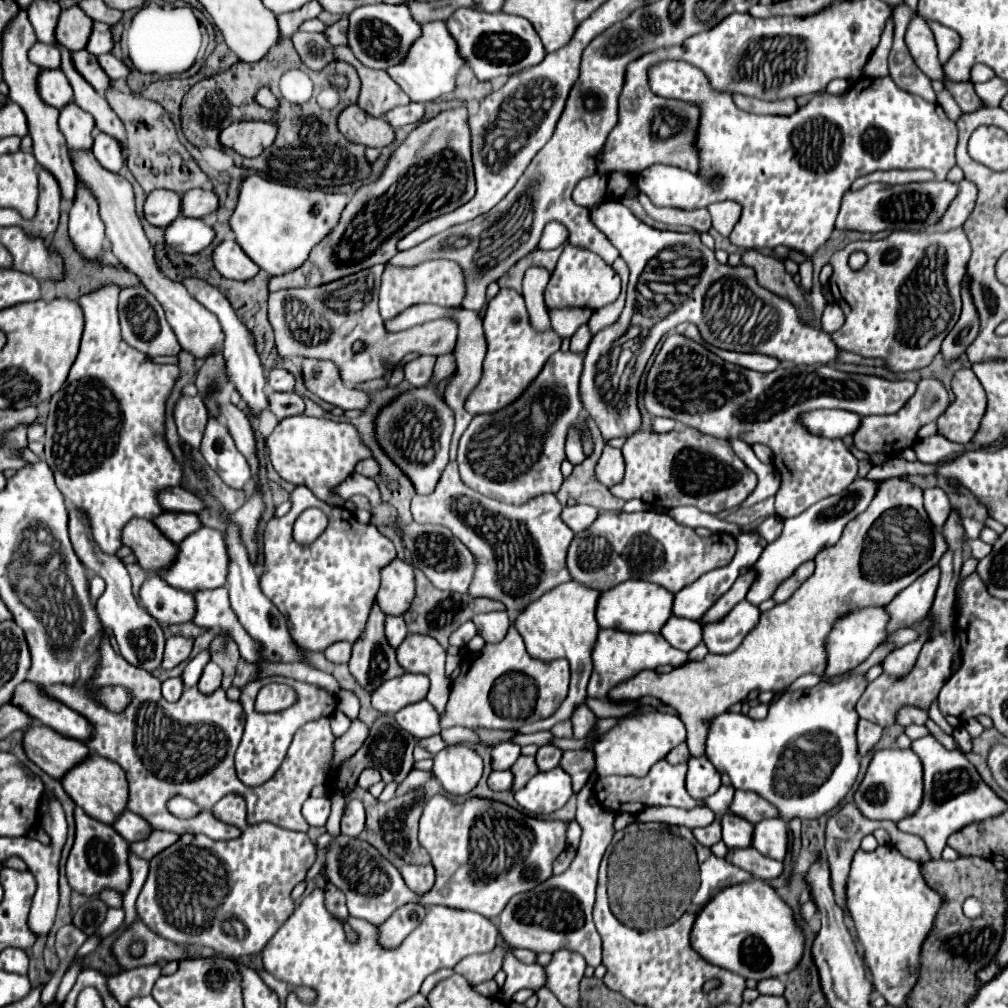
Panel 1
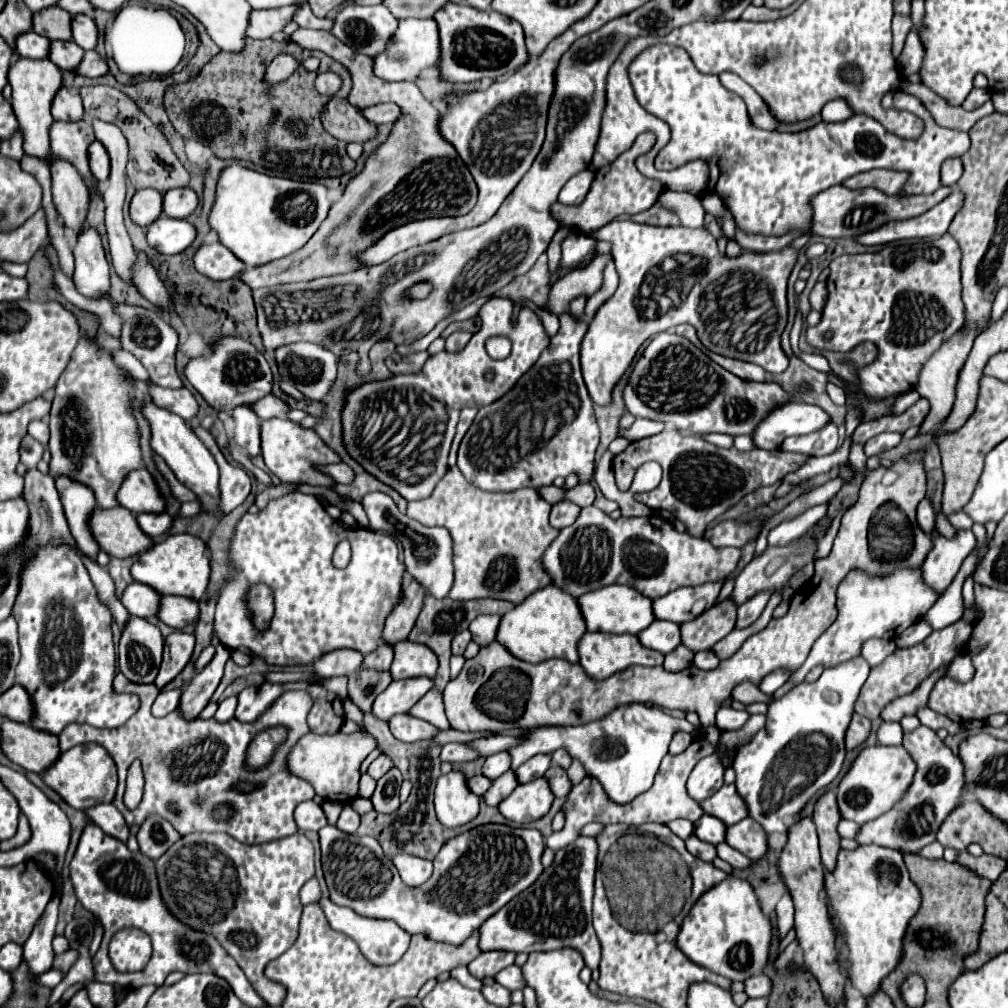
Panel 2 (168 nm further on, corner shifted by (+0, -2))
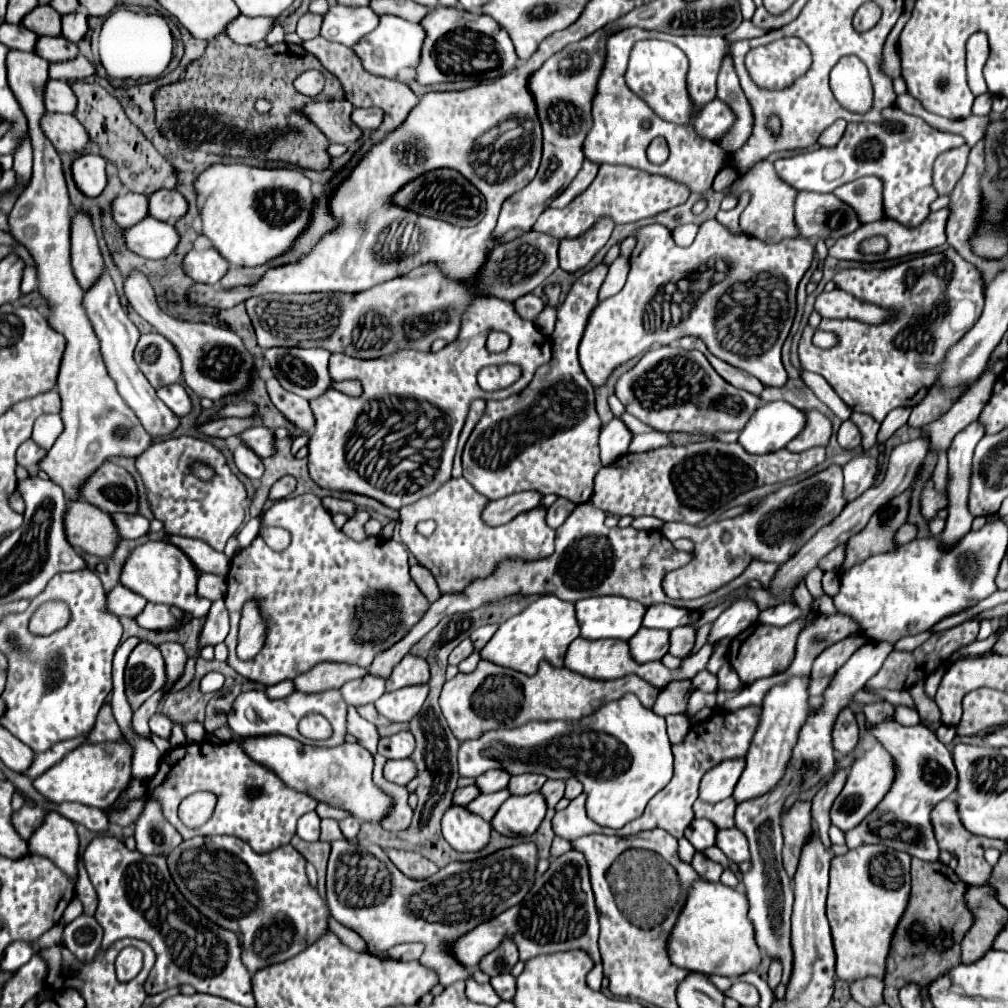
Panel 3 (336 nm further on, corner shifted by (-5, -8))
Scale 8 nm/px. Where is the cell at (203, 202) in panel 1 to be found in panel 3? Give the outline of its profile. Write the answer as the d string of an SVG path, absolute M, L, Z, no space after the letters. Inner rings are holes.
M157 190L149 196L149 216L163 220L163 222L175 222L187 212L187 202L177 190Z

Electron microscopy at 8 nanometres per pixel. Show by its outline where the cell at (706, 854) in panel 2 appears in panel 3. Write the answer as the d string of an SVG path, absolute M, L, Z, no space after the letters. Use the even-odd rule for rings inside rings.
M699 852L695 854L691 866L693 866L693 870L695 870L703 880L707 880L707 882L719 882L721 872L723 872L723 866L721 866L721 864L707 860L707 858L705 858L703 854L699 854Z

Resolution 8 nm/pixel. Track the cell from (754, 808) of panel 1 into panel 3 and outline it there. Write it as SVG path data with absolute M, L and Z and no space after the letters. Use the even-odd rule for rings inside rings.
M727 798L721 800L717 804L709 804L709 802L701 802L697 800L693 810L695 810L695 818L707 818L711 820L717 828L733 828L733 814L735 814L735 800Z

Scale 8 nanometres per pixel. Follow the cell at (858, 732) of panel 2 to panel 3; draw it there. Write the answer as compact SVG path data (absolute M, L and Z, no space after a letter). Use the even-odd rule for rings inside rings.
M843 708L843 712L837 716L837 724L833 724L833 748L841 754L849 754L859 740L859 728L857 720L851 712L851 708Z

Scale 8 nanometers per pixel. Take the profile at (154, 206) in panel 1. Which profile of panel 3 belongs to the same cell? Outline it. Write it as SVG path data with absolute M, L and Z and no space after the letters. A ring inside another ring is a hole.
M135 192L119 194L111 204L111 214L121 228L129 228L147 216L147 198Z

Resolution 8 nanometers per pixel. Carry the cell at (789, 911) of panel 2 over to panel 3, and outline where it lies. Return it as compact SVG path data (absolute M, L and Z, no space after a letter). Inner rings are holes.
M773 960L771 968L769 968L769 980L767 980L773 994L775 994L775 988L779 986L779 982L781 982L781 972L783 972L783 968L777 964L777 960Z

